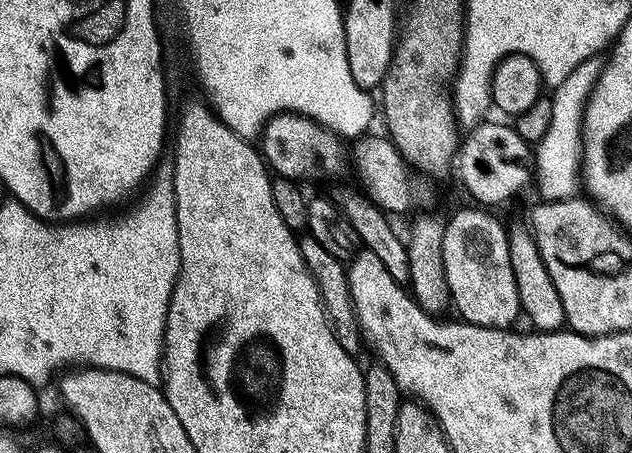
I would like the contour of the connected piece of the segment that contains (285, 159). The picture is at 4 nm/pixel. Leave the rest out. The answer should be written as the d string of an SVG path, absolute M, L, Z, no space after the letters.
M278 113L271 117L263 128L261 140L263 159L270 170L283 179L312 178L318 172L336 176L345 170L346 164L348 168L348 150L343 146L343 139L298 113Z

